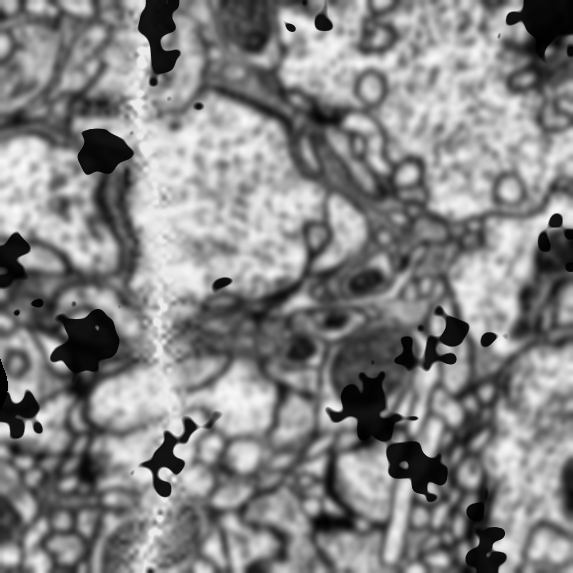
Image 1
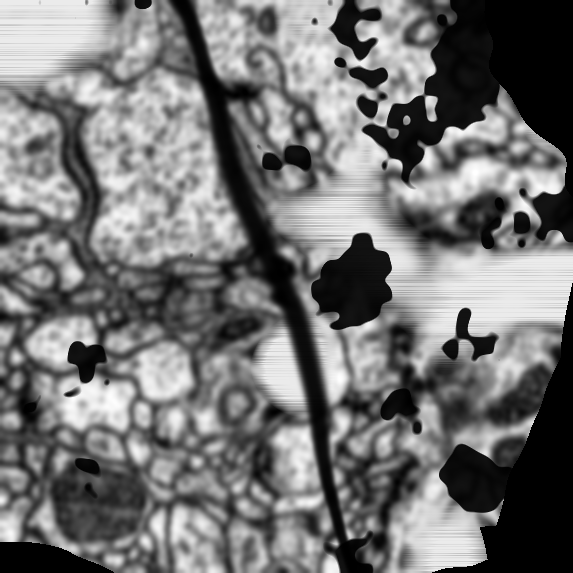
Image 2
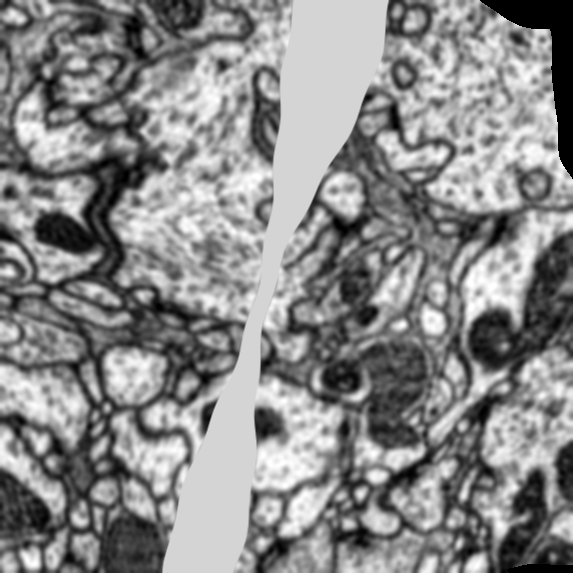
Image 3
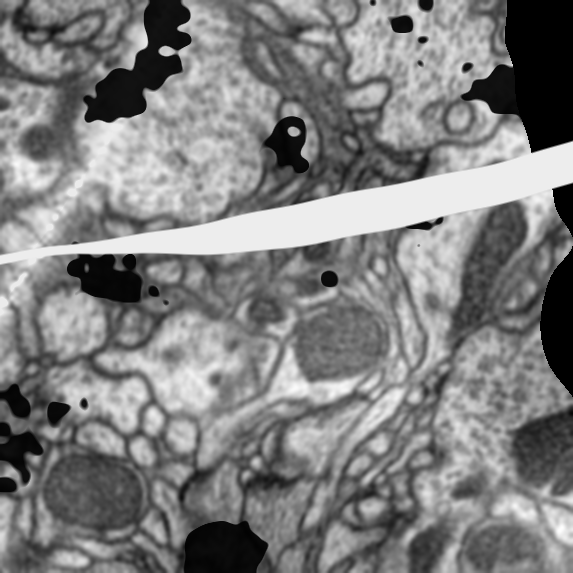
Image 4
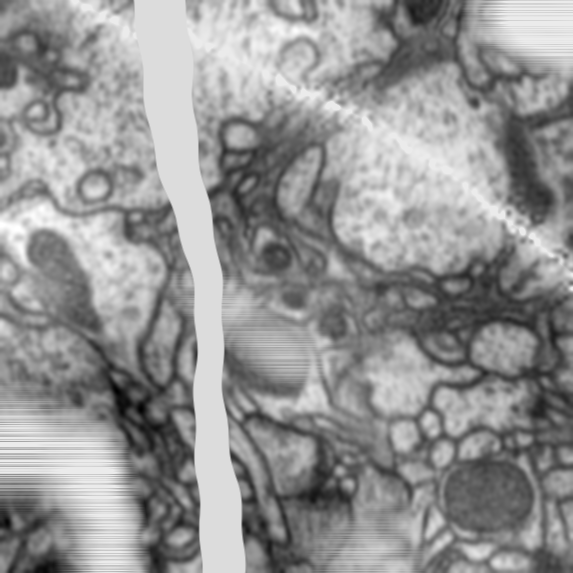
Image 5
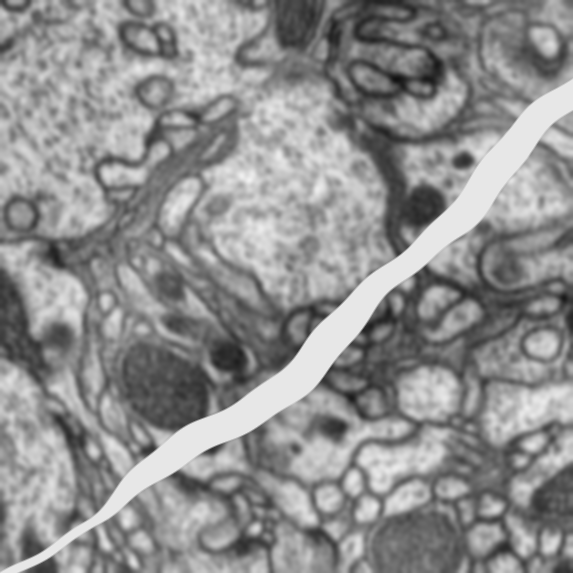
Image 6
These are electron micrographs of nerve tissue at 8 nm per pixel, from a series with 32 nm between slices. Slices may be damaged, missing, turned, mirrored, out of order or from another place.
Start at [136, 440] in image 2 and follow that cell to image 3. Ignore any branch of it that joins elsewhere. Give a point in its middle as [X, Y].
[168, 512]

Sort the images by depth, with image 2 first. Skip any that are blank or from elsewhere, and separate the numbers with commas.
2, 1, 5, 4, 6, 3

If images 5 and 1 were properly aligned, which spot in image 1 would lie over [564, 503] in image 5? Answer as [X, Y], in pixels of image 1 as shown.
[70, 572]

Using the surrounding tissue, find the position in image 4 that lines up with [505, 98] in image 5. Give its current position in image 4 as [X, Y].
[72, 62]

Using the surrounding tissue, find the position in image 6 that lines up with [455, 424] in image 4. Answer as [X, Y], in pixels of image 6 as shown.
[53, 484]

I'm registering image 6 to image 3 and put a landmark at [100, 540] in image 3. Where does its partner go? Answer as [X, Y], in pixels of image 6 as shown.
[463, 531]

